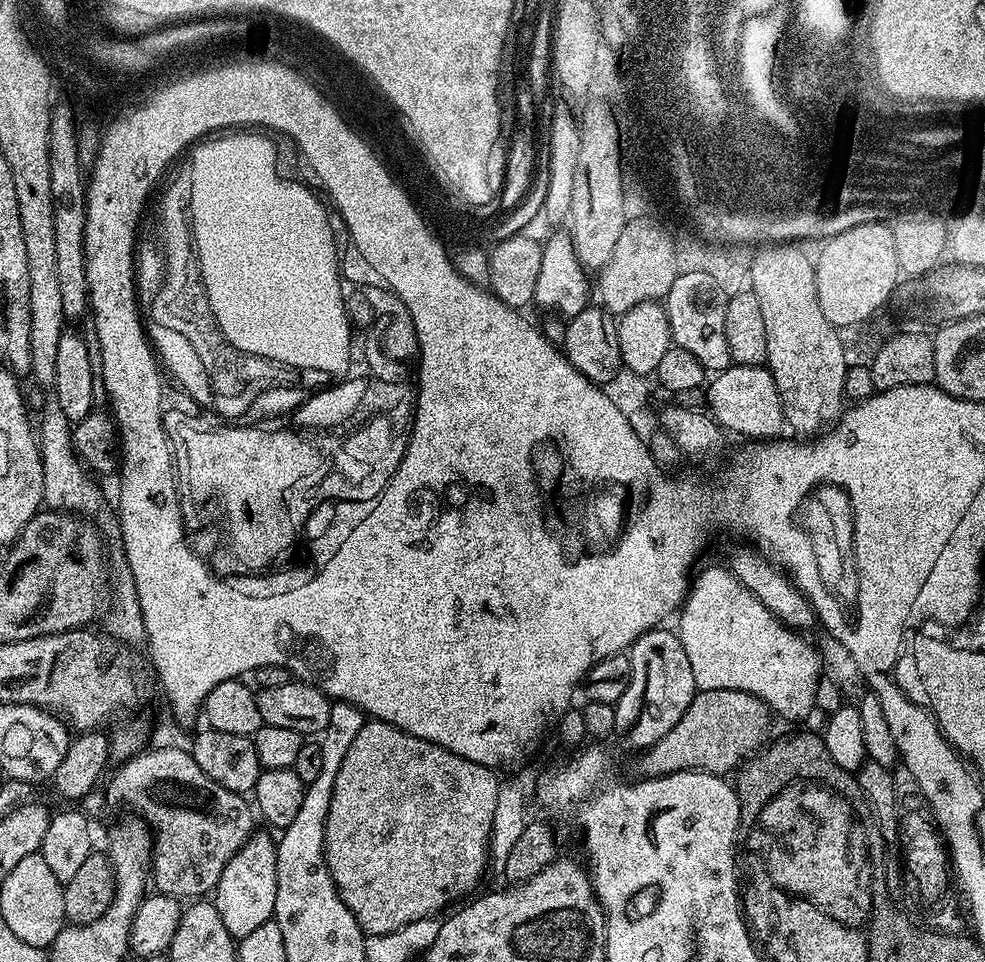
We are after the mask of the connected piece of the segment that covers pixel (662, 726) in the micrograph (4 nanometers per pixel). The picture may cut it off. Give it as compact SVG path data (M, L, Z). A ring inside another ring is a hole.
M657 626L649 630L646 634L642 634L638 637L637 640L632 644L630 649L630 659L632 662L632 669L630 670L630 686L626 686L626 694L622 694L622 698L618 703L615 705L616 710L616 729L617 733L621 733L624 735L624 740L626 743L629 744L632 748L638 748L637 750L645 750L650 748L652 744L658 742L660 738L664 734L670 732L673 729L674 724L678 722L680 718L682 718L682 714L685 714L686 708L690 706L691 700L695 698L697 694L697 688L694 684L694 675L693 671L691 670L691 664L688 658L686 658L686 653L683 650L682 642L680 641L677 633L675 631L670 630L667 632L667 627L664 626Z

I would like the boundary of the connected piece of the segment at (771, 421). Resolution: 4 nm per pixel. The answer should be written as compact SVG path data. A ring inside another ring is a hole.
M733 364L725 372L715 373L711 380L706 388L706 404L712 419L721 429L745 428L748 432L768 432L764 434L772 438L779 437L783 433L780 431L785 431L784 404L767 367Z

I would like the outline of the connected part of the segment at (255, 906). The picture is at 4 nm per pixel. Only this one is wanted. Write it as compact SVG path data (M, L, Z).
M260 830L253 831L248 841L236 851L234 858L226 862L226 870L222 870L214 889L214 903L222 918L222 926L226 926L233 941L246 938L246 934L273 919L277 894L276 840Z

